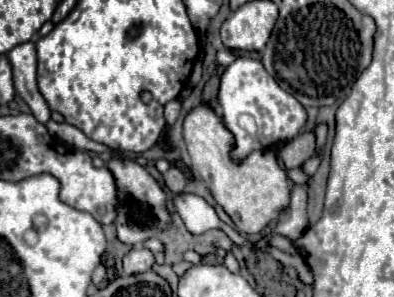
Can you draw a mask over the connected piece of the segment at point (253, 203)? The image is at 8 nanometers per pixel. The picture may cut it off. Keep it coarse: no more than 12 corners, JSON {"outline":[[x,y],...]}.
{"outline":[[209,103],[183,121],[193,171],[237,231],[259,233],[289,207],[273,151],[231,155]]}

